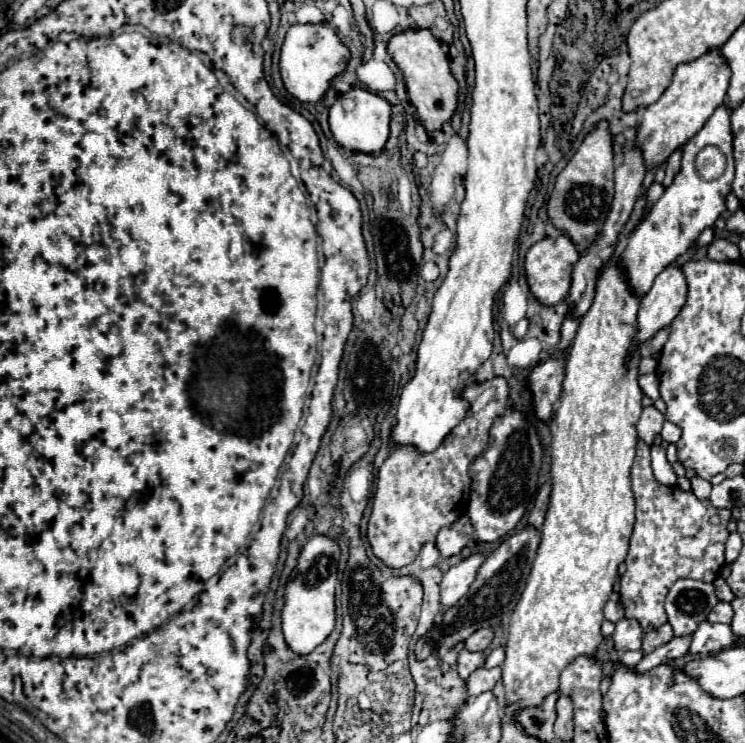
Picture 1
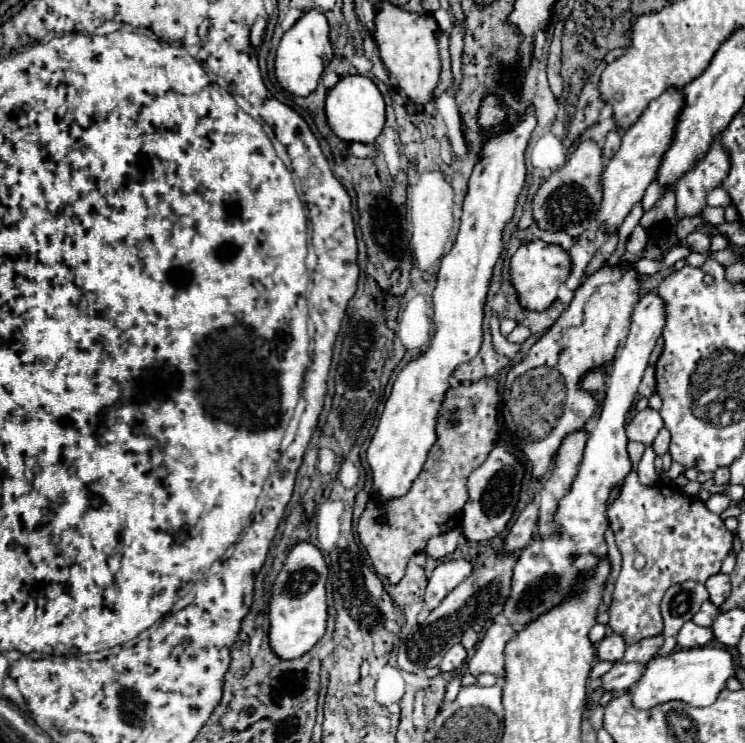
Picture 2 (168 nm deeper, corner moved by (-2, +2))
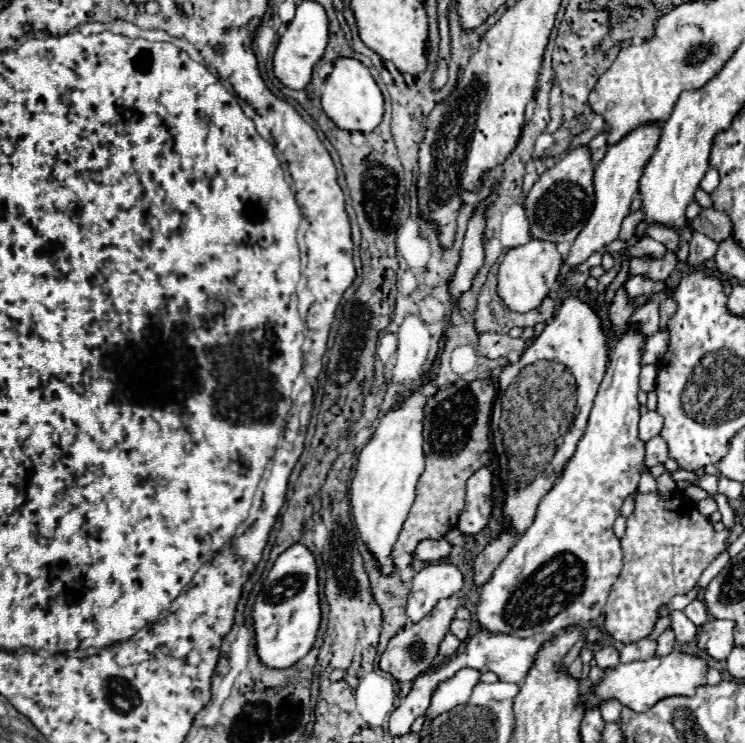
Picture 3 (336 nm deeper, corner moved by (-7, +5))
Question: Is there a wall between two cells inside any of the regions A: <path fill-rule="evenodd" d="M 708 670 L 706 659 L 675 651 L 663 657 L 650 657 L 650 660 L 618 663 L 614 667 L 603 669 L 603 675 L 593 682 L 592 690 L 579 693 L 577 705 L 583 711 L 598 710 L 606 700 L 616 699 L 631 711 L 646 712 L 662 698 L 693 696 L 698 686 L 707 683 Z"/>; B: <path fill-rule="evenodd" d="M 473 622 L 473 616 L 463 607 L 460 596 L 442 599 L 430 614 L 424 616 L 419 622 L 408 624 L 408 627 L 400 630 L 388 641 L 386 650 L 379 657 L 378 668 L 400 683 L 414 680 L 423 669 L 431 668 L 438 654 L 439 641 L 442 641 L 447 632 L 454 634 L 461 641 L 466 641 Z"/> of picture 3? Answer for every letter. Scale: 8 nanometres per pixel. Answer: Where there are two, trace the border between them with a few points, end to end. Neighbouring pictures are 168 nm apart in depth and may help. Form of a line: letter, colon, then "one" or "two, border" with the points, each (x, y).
A: one
B: two, border (462, 607), (454, 613), (453, 618), (449, 622), (450, 631)

